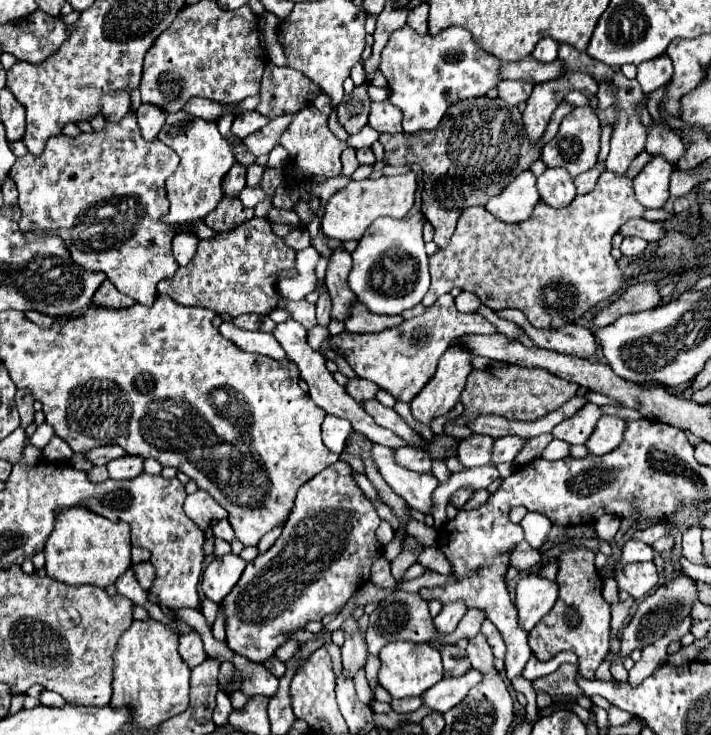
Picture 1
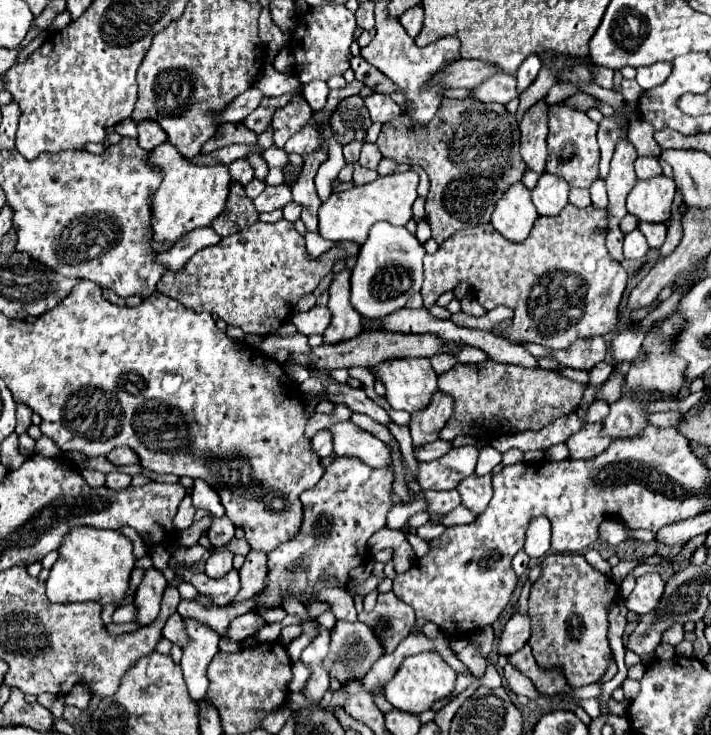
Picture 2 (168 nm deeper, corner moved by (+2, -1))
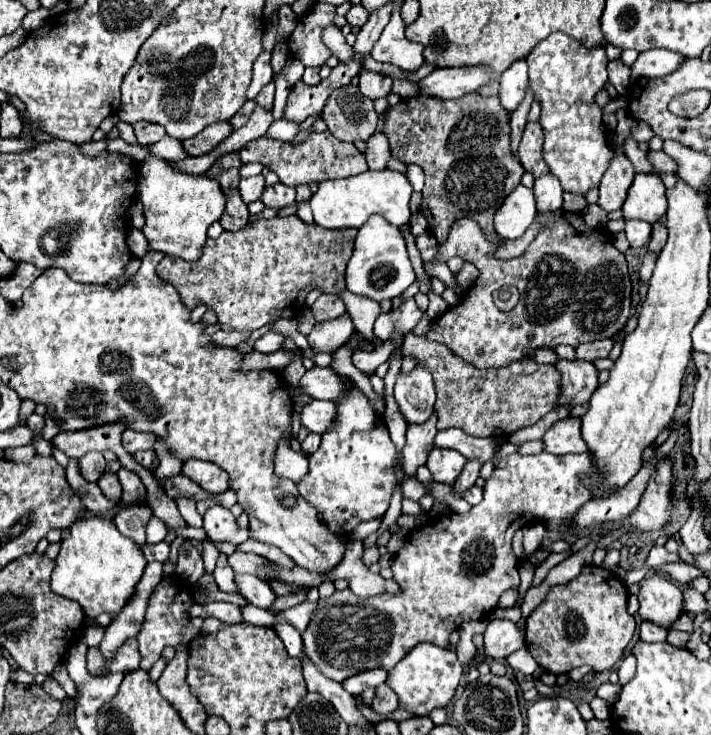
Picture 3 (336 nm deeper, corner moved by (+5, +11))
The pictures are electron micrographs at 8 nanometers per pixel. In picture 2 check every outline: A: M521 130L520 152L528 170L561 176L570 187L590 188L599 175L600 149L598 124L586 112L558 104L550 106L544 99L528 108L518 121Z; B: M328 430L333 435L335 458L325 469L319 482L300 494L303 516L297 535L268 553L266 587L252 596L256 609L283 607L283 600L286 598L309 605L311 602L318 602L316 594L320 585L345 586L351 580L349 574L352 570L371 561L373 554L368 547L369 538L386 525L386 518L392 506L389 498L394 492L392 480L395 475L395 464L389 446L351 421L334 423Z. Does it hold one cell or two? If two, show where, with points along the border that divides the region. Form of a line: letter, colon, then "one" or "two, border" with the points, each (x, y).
A: two, border (549, 107), (547, 113), (548, 133), (546, 135), (547, 155), (544, 166), (545, 170)
B: two, border (335, 455), (357, 457), (369, 466), (376, 469), (387, 469), (393, 475)

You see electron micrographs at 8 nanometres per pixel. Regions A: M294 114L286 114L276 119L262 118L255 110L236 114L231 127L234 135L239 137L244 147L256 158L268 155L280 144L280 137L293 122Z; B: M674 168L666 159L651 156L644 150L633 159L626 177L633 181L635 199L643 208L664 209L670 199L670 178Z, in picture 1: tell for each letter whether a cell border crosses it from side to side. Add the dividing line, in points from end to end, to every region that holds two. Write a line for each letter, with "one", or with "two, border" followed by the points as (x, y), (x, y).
A: two, border (270, 120), (253, 134), (249, 134), (241, 139)
B: two, border (652, 156), (642, 168), (631, 179)

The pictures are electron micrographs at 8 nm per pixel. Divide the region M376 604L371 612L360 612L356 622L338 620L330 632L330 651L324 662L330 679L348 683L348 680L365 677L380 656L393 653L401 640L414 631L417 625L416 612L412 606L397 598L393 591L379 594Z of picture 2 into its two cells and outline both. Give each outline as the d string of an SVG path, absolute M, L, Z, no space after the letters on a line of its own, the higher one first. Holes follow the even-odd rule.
M393 591L379 594L376 604L371 612L360 612L358 614L358 621L363 622L372 630L383 648L382 655L386 655L393 653L401 640L414 631L415 625L417 625L417 616L412 606L397 598Z
M338 620L330 633L330 651L324 662L330 679L348 683L348 680L365 677L382 656L380 641L363 622Z

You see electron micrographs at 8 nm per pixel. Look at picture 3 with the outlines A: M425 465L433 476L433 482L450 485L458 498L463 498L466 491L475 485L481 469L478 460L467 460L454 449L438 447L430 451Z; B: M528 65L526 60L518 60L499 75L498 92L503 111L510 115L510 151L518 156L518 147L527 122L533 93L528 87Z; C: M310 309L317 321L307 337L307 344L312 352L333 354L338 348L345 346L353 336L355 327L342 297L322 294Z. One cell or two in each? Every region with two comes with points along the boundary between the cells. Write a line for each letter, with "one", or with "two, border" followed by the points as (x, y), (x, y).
A: two, border (467, 460), (461, 472), (450, 486)
B: two, border (529, 89), (521, 102), (510, 115)
C: two, border (346, 313), (333, 319), (317, 321)

